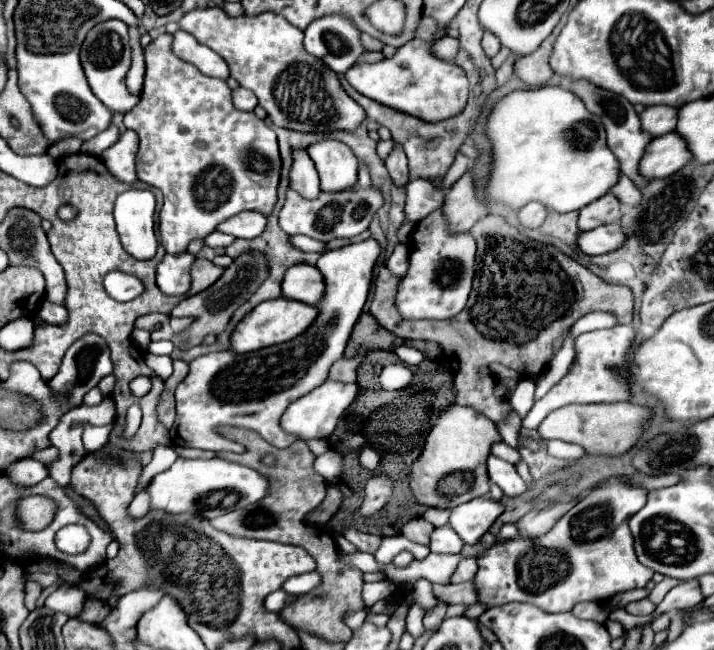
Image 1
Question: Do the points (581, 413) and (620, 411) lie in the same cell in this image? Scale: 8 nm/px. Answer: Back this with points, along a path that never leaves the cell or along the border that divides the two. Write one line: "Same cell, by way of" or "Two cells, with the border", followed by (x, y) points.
Same cell, by way of (600, 411)

